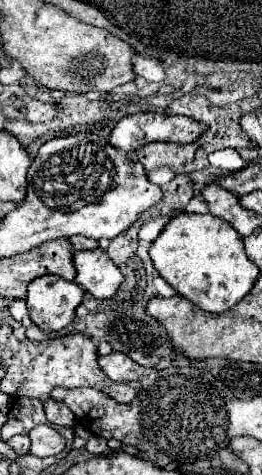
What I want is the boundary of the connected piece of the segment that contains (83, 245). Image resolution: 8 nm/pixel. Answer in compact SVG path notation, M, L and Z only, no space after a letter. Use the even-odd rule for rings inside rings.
M69 237L67 241L71 243L71 247L73 247L75 251L81 251L81 249L95 249L95 247L97 247L97 241L87 239L87 237Z

